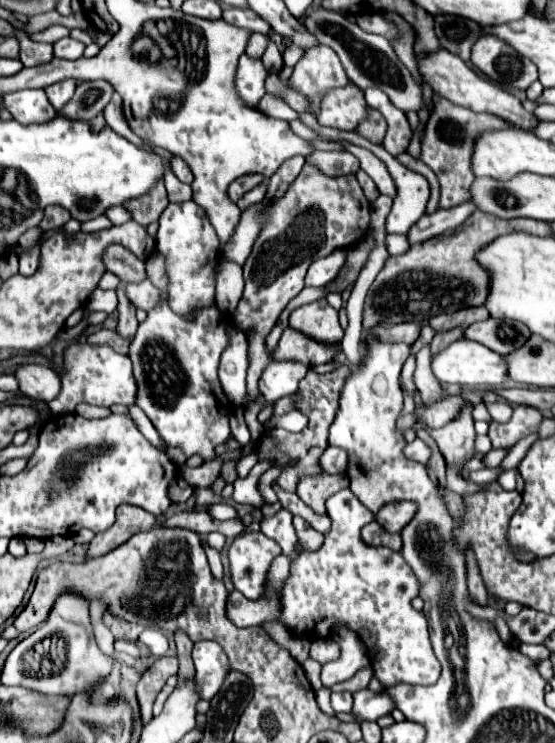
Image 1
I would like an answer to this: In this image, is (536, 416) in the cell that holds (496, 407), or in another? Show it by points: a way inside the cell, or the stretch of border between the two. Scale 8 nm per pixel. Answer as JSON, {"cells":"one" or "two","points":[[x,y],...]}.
{"cells":"two","points":[[491,420],[500,423],[508,422],[511,419],[514,406]]}

